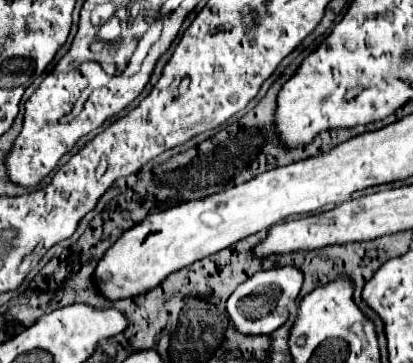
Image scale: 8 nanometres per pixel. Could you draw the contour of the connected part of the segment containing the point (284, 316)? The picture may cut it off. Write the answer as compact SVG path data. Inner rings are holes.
M285 265L279 269L257 271L243 285L239 285L227 301L227 313L233 325L243 335L269 335L289 319L289 301L293 303L303 287L303 271L295 265Z

